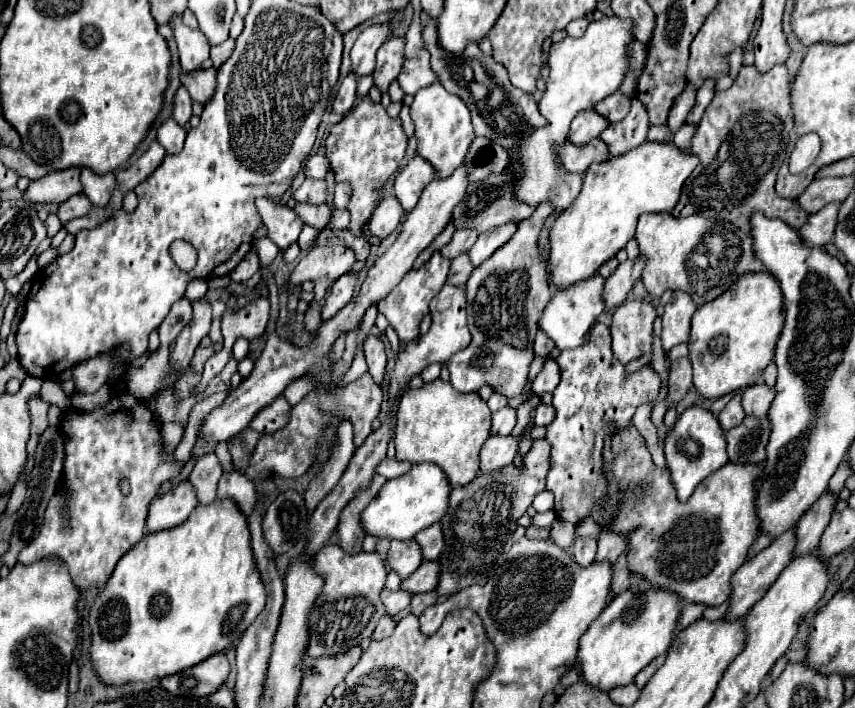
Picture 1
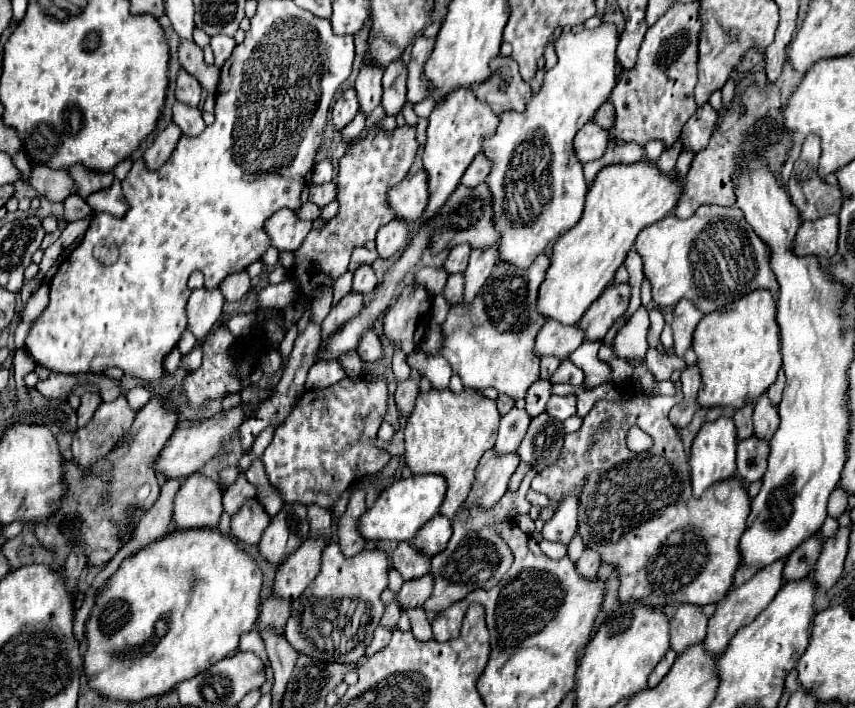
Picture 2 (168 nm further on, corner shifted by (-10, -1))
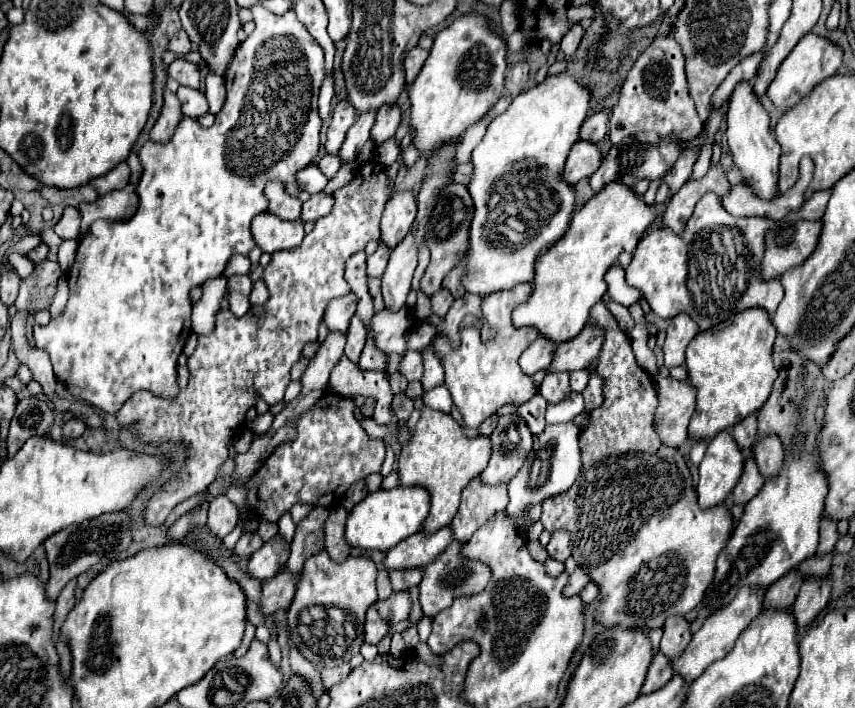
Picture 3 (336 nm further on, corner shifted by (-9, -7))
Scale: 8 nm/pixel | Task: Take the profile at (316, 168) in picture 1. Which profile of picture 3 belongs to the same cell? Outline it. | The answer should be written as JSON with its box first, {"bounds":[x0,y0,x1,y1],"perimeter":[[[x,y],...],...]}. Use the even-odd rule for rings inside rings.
{"bounds":[297,165,329,195],"perimeter":[[[307,165],[307,169],[301,169],[297,173],[297,181],[299,181],[299,185],[301,185],[303,191],[307,191],[309,195],[313,195],[313,193],[323,191],[329,179],[323,175],[323,171],[317,165]]]}

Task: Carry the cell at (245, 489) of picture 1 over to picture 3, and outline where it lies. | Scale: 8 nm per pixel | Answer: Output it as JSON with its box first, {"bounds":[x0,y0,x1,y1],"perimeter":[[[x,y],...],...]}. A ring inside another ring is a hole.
{"bounds":[235,531,263,557],"perimeter":[[[243,531],[241,539],[237,541],[235,545],[235,553],[241,555],[241,557],[249,557],[251,553],[255,553],[259,547],[263,545],[263,539],[259,537],[259,533],[249,533],[249,531]]]}

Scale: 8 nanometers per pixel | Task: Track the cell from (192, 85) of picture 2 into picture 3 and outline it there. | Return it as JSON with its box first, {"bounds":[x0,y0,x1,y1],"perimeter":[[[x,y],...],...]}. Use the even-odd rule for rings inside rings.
{"bounds":[169,59,199,89],"perimeter":[[[175,59],[169,65],[169,77],[175,79],[175,81],[179,81],[185,87],[199,89],[199,67],[195,63],[191,63],[191,61]]]}

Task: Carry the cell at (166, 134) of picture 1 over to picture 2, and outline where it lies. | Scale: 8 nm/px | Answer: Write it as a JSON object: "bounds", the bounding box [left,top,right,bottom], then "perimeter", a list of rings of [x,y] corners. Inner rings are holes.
{"bounds":[174,101,206,135],"perimeter":[[[176,101],[174,107],[174,123],[178,123],[178,127],[186,133],[186,135],[198,135],[206,125],[204,125],[204,119],[202,119],[202,111],[198,107],[190,107],[186,103],[180,103]]]}

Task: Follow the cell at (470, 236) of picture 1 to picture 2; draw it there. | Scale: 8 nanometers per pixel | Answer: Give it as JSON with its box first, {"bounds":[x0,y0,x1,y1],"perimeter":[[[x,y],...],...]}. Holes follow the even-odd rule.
{"bounds":[444,245,470,273],"perimeter":[[[458,245],[450,251],[446,263],[444,263],[444,269],[448,273],[464,273],[466,267],[468,267],[468,257],[470,257],[470,247],[466,245]]]}

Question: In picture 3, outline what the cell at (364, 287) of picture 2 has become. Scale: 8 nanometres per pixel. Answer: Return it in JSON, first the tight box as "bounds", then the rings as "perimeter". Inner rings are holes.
{"bounds":[325,293,357,333],"perimeter":[[[349,293],[337,301],[331,301],[325,311],[325,321],[327,321],[329,331],[345,333],[351,317],[355,315],[355,307],[357,307],[357,297],[353,297],[353,293]]]}

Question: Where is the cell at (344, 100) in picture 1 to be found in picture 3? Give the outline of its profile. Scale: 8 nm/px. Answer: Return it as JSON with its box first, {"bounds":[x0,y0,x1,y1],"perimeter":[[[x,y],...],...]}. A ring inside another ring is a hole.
{"bounds":[325,99,357,153],"perimeter":[[[347,99],[337,101],[337,105],[331,113],[331,125],[327,129],[327,141],[325,141],[327,153],[337,153],[339,151],[349,127],[355,121],[355,117],[357,117],[357,111],[353,109],[353,105],[349,105]]]}

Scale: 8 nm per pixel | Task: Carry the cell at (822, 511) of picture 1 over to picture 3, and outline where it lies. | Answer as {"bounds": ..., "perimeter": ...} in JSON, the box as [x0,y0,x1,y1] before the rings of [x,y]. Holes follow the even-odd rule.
{"bounds":[763,569,803,609],"perimeter":[[[793,569],[793,573],[787,573],[785,577],[781,577],[781,581],[773,585],[773,589],[767,589],[765,601],[763,601],[765,609],[791,607],[795,603],[795,597],[801,585],[803,585],[803,575],[797,569]]]}

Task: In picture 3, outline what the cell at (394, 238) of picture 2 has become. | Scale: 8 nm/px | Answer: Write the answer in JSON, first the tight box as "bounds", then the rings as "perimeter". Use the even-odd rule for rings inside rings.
{"bounds":[367,241,391,277],"perimeter":[[[379,241],[379,247],[377,251],[367,259],[367,275],[371,277],[381,277],[385,267],[387,267],[387,261],[389,261],[389,255],[391,255],[391,249]]]}

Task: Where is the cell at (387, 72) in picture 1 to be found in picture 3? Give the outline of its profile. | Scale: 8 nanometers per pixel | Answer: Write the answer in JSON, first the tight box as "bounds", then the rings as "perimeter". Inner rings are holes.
{"bounds":[371,105,401,145],"perimeter":[[[383,105],[377,111],[377,121],[371,129],[371,139],[375,141],[375,145],[381,145],[383,141],[391,139],[397,131],[401,123],[401,109],[399,105]]]}

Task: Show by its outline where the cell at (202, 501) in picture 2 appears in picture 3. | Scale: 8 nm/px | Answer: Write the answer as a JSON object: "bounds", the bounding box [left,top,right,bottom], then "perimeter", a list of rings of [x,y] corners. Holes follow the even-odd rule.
{"bounds":[209,495,239,539],"perimeter":[[[219,495],[211,501],[209,505],[209,529],[213,529],[213,533],[223,539],[227,533],[233,531],[233,527],[237,525],[239,513],[235,509],[235,505],[231,501],[227,501],[227,497]]]}

